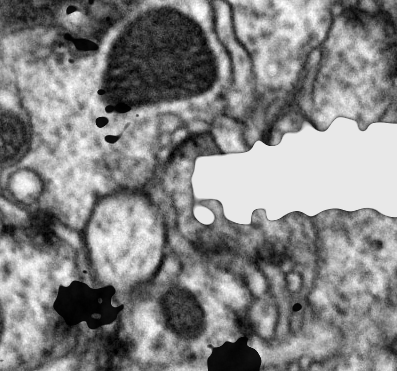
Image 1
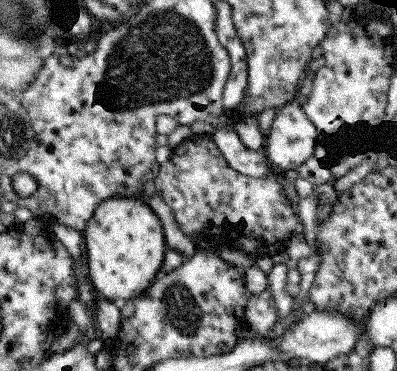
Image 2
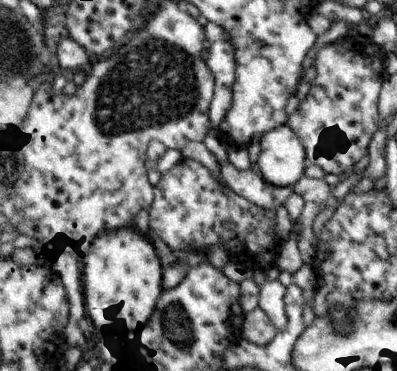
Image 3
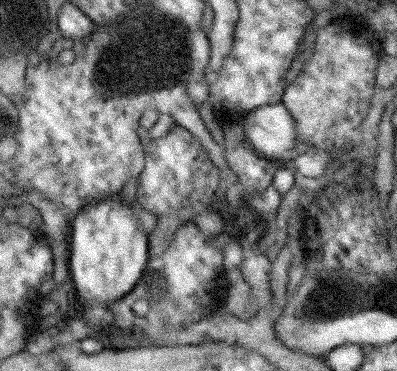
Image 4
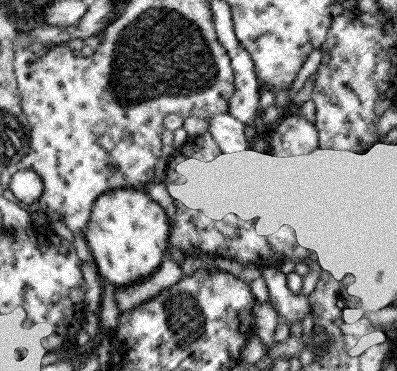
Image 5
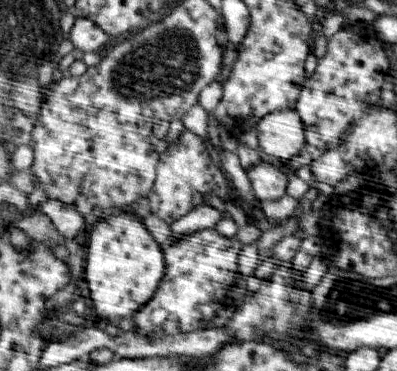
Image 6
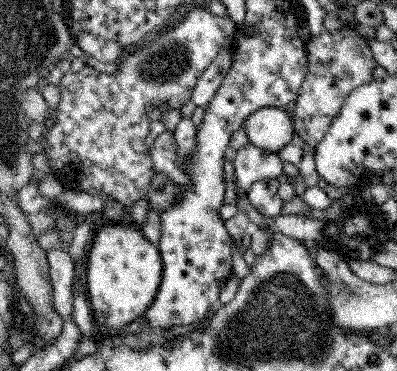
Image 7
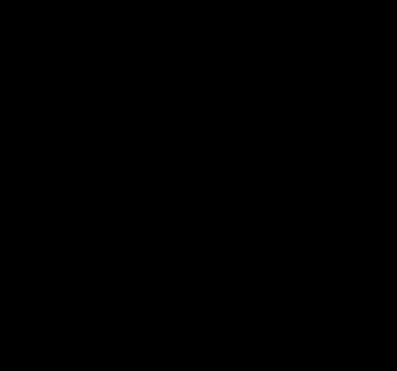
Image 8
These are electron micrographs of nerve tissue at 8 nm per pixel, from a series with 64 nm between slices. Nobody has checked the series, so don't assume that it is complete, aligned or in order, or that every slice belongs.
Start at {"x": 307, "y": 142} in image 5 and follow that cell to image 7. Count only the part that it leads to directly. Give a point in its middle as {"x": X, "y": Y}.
{"x": 271, "y": 130}

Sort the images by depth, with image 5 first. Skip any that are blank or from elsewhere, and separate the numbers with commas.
5, 1, 2, 3, 4, 6, 7

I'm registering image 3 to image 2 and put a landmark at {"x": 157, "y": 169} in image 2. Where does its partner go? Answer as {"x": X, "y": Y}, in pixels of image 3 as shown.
{"x": 151, "y": 193}

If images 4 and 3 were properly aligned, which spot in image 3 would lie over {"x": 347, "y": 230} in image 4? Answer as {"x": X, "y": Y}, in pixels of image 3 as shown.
{"x": 359, "y": 251}

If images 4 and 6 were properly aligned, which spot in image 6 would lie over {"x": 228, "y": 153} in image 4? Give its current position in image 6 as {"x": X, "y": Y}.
{"x": 242, "y": 160}

